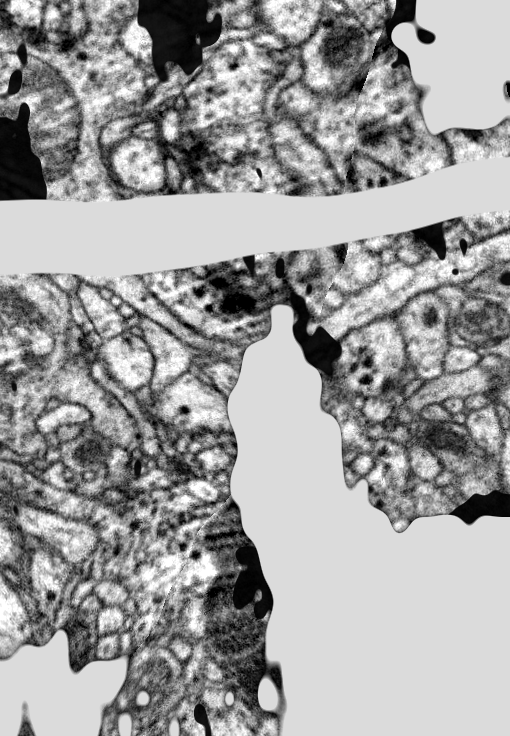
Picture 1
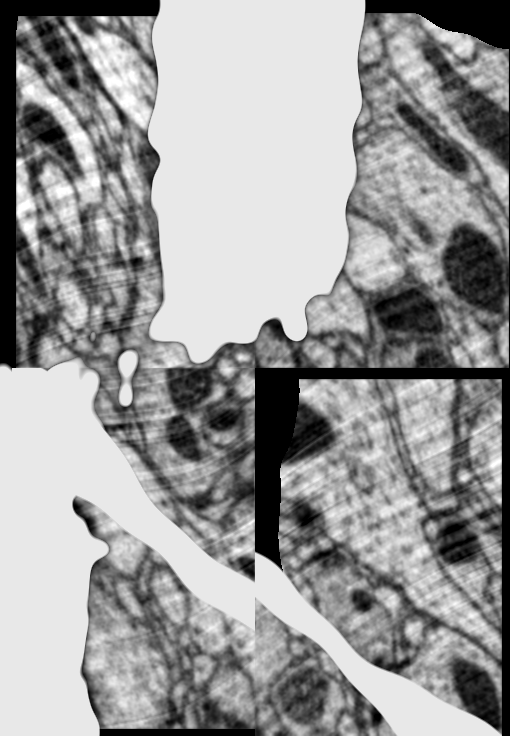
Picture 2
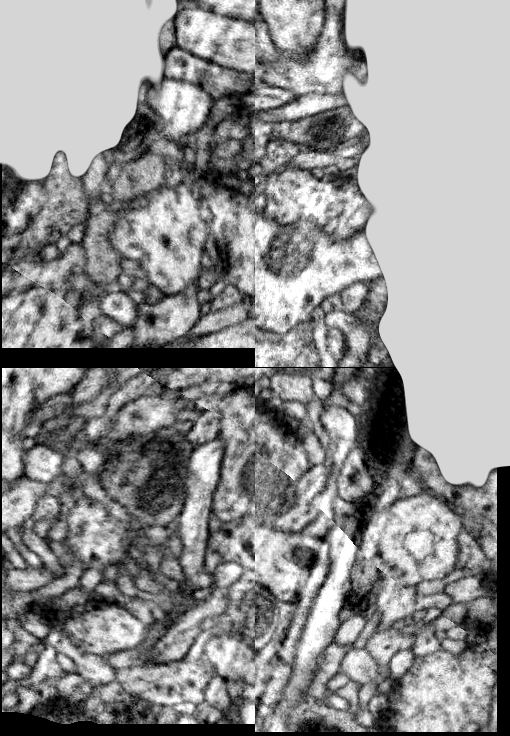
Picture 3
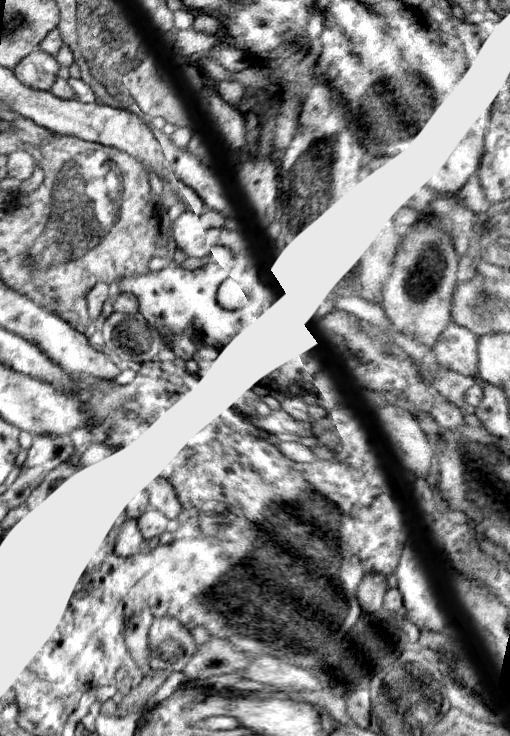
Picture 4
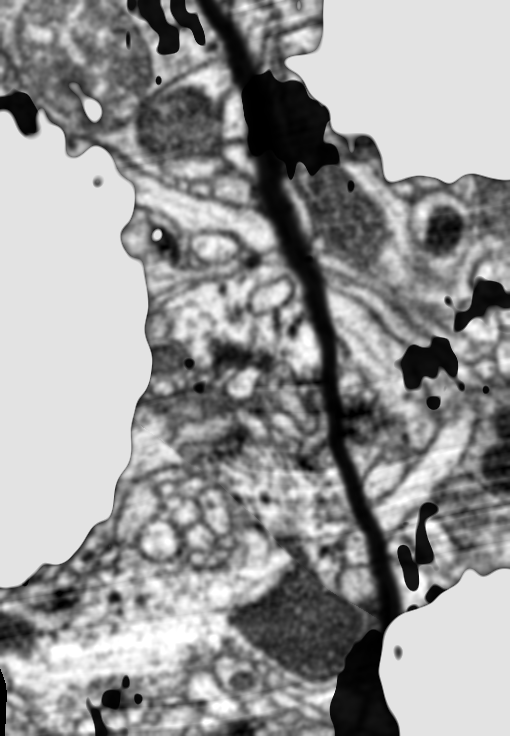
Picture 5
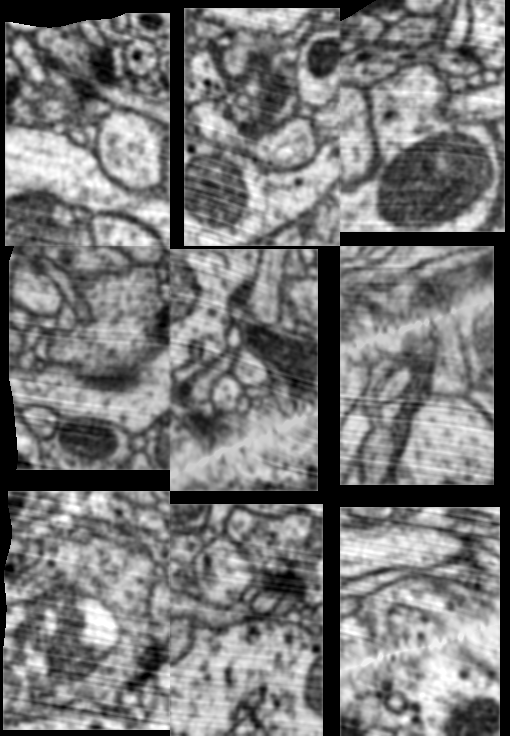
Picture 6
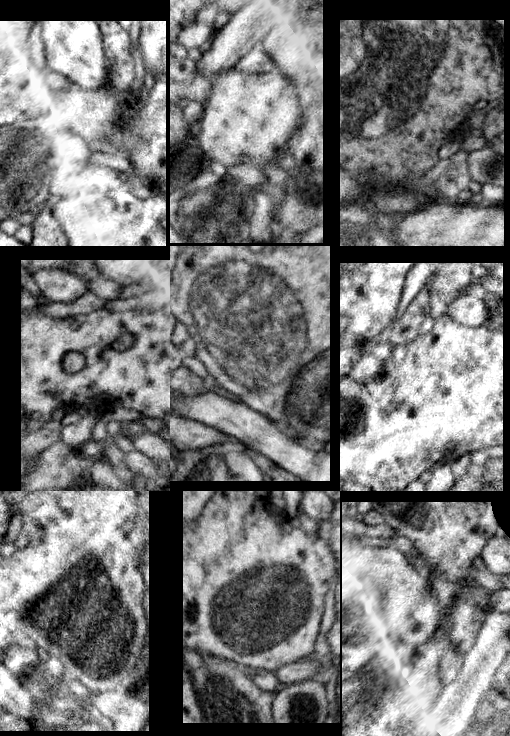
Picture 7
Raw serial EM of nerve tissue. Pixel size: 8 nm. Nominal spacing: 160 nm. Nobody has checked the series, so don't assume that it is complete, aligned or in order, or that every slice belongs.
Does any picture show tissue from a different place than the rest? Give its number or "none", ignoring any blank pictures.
2

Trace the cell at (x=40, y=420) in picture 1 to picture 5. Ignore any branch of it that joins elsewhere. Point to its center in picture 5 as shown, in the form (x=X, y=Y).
(x=212, y=318)

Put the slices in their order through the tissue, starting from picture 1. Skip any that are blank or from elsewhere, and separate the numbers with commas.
1, 4, 5, 7, 6, 3

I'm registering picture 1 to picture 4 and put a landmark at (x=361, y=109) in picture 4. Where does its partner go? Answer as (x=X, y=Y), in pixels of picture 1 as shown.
(x=333, y=167)

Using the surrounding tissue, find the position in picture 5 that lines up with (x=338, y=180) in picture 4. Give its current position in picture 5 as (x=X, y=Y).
(x=361, y=189)

